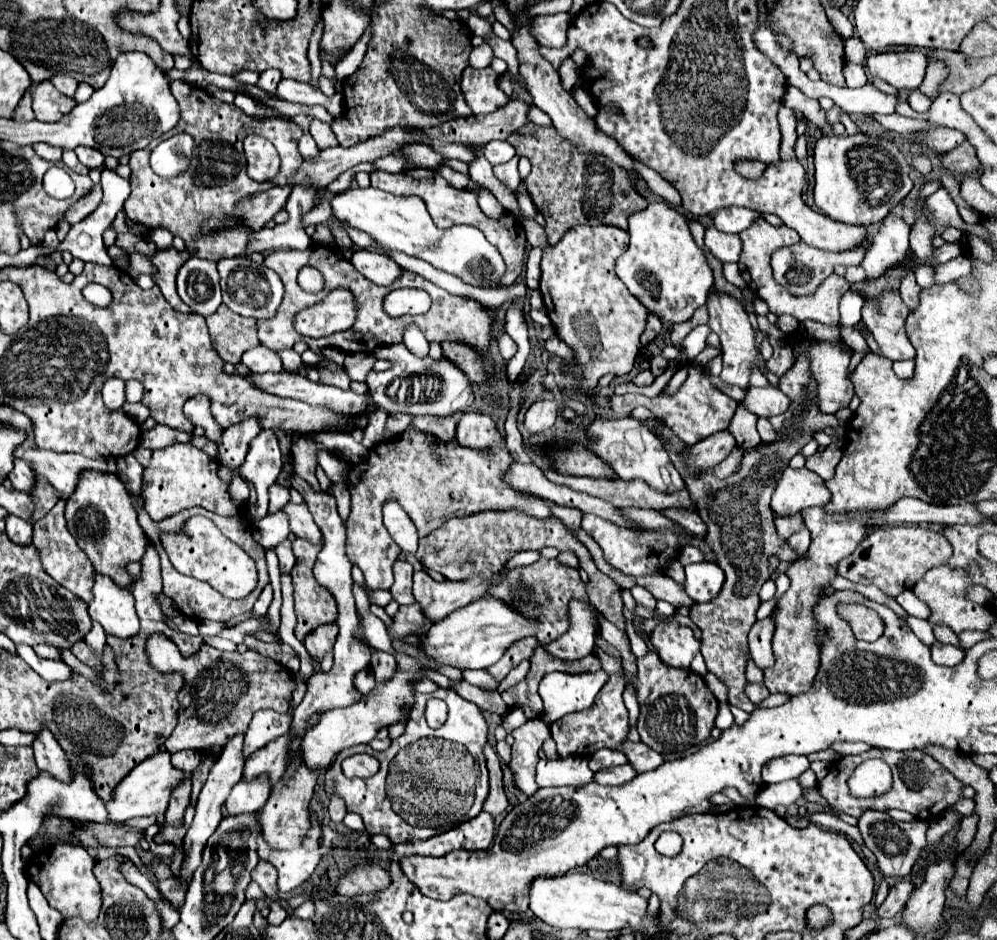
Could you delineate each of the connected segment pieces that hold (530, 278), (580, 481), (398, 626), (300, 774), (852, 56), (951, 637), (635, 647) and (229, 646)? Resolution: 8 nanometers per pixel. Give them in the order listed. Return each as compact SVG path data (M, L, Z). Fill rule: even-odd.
M535 247L531 249L527 257L527 273L525 273L525 283L529 289L539 289L539 279L541 279L541 249Z
M545 469L543 471L545 477L555 483L555 485L565 485L573 491L579 491L579 493L587 493L591 497L599 497L615 507L643 507L643 509L667 509L667 507L691 507L691 499L689 499L689 493L687 489L679 491L679 493L673 493L673 495L665 495L665 493L657 493L653 489L649 489L643 481L623 481L623 479L617 479L617 481L609 481L609 479L591 479L591 477L565 477L565 475L559 475L551 469Z
M413 601L411 605L399 607L393 623L387 630L390 637L403 639L411 633L423 637L423 633L427 633L429 627L431 627L431 621L427 621L427 617L423 617L423 609L419 609L419 603Z
M305 765L297 771L295 777L287 779L287 781L279 781L273 791L271 797L267 799L265 807L261 809L261 825L263 825L263 839L267 845L277 847L277 849L295 849L303 845L303 837L307 835L307 831L311 829L311 815L309 815L309 801L313 797L313 787L315 787L317 775L311 773Z
M849 37L845 41L845 55L847 55L847 61L863 65L867 59L867 49L865 49L863 41L859 41L859 37Z
M943 625L935 627L935 637L937 637L937 641L939 641L939 643L945 643L945 645L955 645L955 647L959 647L959 649L961 649L959 637L957 637L957 635L955 635L949 627L943 627Z
M625 606L623 607L623 615L625 615L625 620L627 623L626 633L630 640L631 650L632 650L633 654L635 655L636 659L639 659L639 658L643 657L643 655L646 655L646 653L648 651L647 644L635 632L635 629L632 624L633 614Z
M203 636L206 643L221 651L236 651L236 645L230 640L218 636Z

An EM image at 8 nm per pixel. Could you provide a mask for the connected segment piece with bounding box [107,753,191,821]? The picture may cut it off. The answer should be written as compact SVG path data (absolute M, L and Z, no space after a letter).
M153 753L143 763L139 763L115 789L113 801L107 805L109 817L113 821L127 821L131 817L147 817L155 815L161 819L167 811L167 801L171 799L171 793L175 785L181 785L185 779L191 779L191 773L185 773L171 763L171 753Z

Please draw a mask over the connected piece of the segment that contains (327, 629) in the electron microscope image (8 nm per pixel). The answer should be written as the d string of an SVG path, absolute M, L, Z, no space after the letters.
M333 623L321 625L319 629L315 629L313 633L309 633L305 637L303 643L305 643L309 655L315 661L321 661L323 659L323 653L327 653L327 651L333 649Z

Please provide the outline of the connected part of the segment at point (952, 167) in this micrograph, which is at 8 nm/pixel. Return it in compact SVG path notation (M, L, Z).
M963 143L957 149L943 153L943 167L953 173L971 173L979 169L979 159L975 155L975 147L971 143Z

